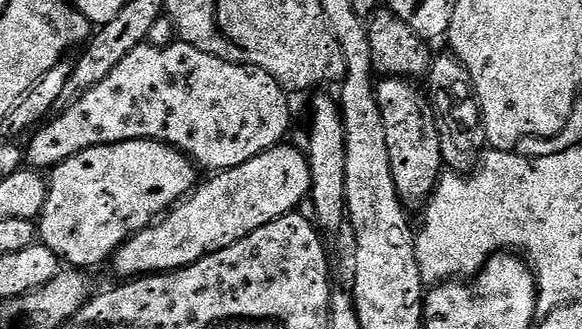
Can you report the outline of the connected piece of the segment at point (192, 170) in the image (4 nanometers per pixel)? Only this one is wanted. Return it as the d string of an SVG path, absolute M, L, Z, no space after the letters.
M120 141L114 145L100 145L99 147L91 147L87 151L79 151L79 155L71 155L71 159L59 163L48 174L47 184L49 190L39 218L40 244L50 249L66 266L78 271L89 271L92 265L101 265L104 261L108 262L113 254L116 253L117 248L128 237L132 237L133 234L143 231L147 226L154 224L162 214L172 209L177 202L185 200L199 184L197 173L199 174L198 166L194 165L193 160L186 153L180 153L175 145L165 145L162 141Z

